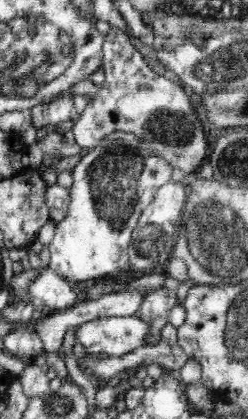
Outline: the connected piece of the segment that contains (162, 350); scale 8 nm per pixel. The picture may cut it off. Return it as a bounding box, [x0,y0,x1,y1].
[146,323,190,374]

